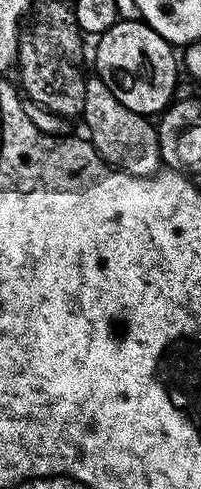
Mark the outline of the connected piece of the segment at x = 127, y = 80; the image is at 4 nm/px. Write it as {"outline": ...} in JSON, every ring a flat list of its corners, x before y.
{"outline":[[119,20,112,28,104,31,97,42,98,47,94,50,94,66,98,69,95,70,97,77,102,78,104,84,108,84,112,96,116,96,116,100,120,100,124,108,132,108,132,112,137,114,158,116,167,106,171,105,173,88,180,79,180,66,179,63,178,66,174,63,175,51,170,43,165,42,147,22]]}

